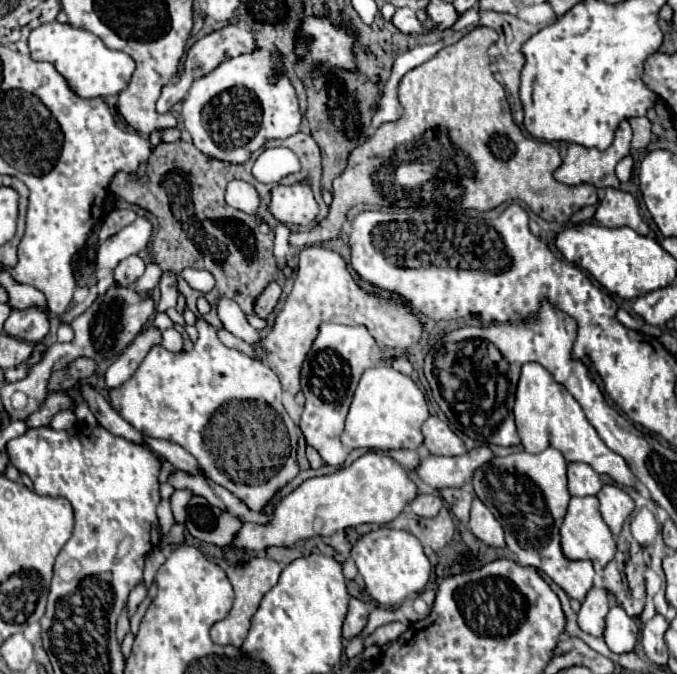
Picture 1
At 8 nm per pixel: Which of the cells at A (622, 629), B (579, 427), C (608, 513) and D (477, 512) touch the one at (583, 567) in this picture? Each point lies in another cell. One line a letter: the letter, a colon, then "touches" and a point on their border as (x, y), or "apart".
A: apart
B: touches (548, 447)
C: apart
D: touches (495, 519)

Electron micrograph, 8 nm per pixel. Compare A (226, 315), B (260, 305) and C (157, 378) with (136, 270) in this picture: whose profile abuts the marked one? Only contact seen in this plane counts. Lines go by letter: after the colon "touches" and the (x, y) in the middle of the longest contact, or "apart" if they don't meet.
A: apart
B: apart
C: apart

